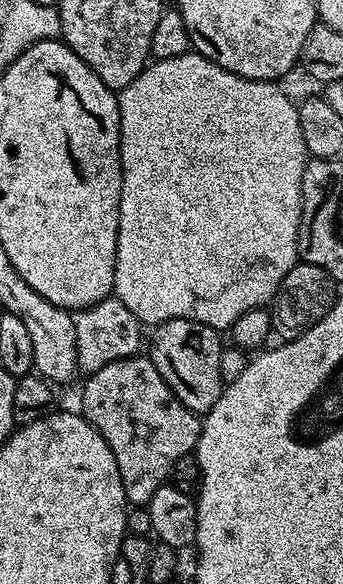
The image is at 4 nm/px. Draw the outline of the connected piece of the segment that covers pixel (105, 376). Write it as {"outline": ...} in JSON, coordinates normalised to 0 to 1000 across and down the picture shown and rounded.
{"outline":[[[388,610],[332,615],[303,628],[254,642],[245,654],[245,676],[233,682],[230,700],[239,714],[277,733],[321,760],[321,774],[332,774],[332,788],[344,795],[344,808],[356,815],[356,836],[376,861],[388,868],[429,868],[431,858],[461,842],[461,836],[493,824],[507,795],[531,788],[531,781],[569,772],[583,752],[586,711],[569,709],[472,651],[461,630],[449,630],[440,611]]]}

